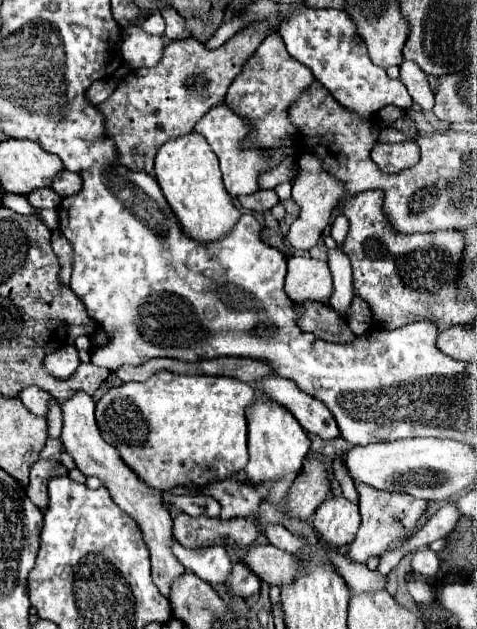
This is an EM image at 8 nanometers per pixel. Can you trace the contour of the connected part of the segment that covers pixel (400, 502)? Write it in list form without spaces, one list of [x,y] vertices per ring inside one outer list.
[[[357,487],[359,491],[359,511],[361,511],[361,527],[355,541],[349,547],[349,557],[353,561],[365,563],[371,555],[383,555],[391,543],[403,541],[409,537],[409,529],[415,527],[417,519],[427,507],[427,501],[413,499],[405,493],[381,493],[371,487]]]

